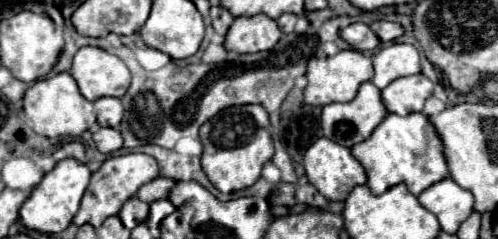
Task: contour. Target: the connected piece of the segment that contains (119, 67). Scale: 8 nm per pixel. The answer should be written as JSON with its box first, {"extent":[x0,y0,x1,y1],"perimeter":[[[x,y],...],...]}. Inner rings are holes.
{"extent":[71,47,131,99],"perimeter":[[[81,47],[73,57],[71,75],[85,99],[123,97],[129,89],[131,75],[127,65],[113,53],[99,47]]]}

